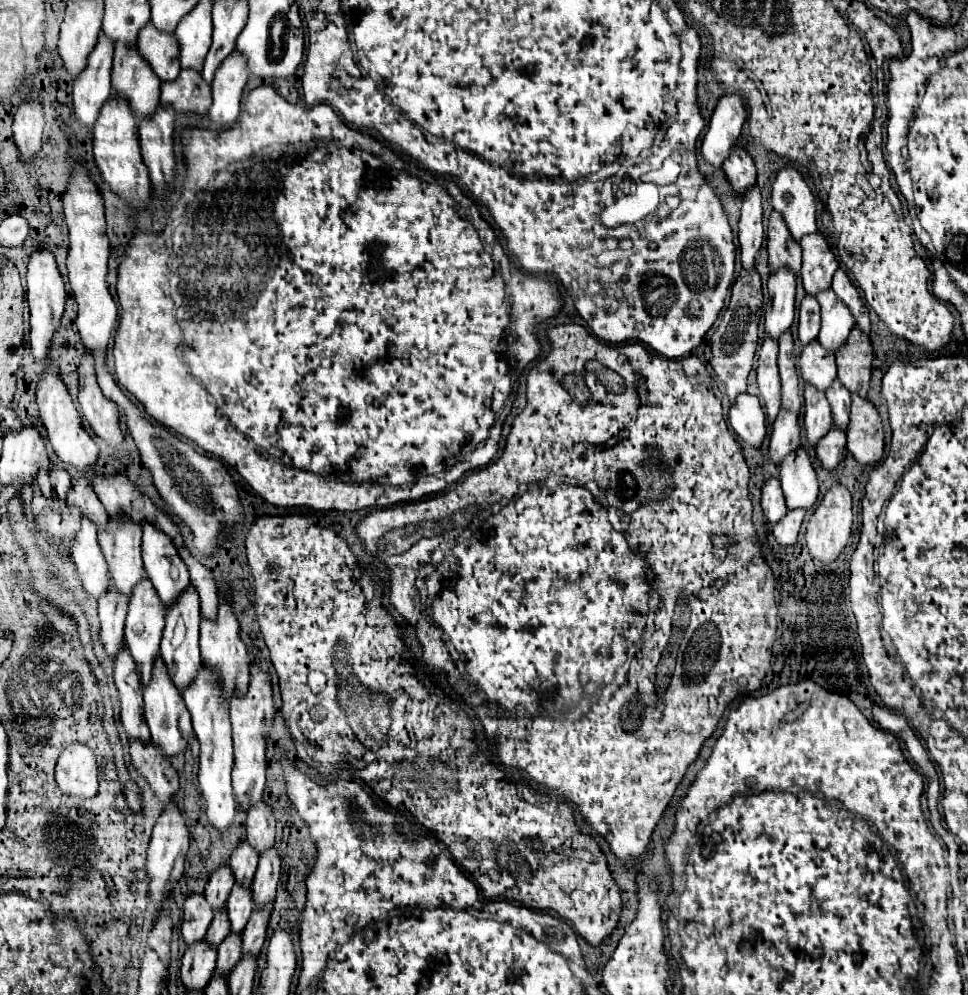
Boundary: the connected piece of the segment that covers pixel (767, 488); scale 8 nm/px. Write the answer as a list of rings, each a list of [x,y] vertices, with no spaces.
[[[771,478],[765,482],[763,486],[763,496],[761,496],[761,508],[763,508],[763,514],[765,514],[765,520],[769,524],[777,524],[777,520],[781,520],[787,512],[785,508],[785,498],[783,498],[783,492],[781,492],[781,486],[779,486],[779,480]]]

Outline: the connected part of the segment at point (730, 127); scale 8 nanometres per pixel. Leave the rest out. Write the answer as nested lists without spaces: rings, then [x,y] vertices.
[[[725,94],[713,110],[709,130],[701,144],[701,156],[711,168],[721,168],[729,158],[745,122],[745,108],[739,94]]]

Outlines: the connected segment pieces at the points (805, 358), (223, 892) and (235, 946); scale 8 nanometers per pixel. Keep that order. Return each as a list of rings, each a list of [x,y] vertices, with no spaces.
[[[813,342],[803,348],[799,358],[799,368],[803,380],[813,388],[817,388],[819,392],[827,392],[833,380],[837,378],[835,356],[829,350],[821,348],[819,342]]]
[[[229,864],[219,866],[211,874],[211,878],[205,886],[205,898],[209,900],[213,912],[219,912],[221,908],[225,908],[225,900],[229,898],[229,892],[231,892],[233,884],[235,884],[235,880],[233,880],[233,872],[231,872]]]
[[[227,936],[227,940],[223,940],[221,948],[217,948],[217,972],[221,974],[229,974],[229,970],[235,968],[235,964],[239,964],[241,960],[241,936]]]

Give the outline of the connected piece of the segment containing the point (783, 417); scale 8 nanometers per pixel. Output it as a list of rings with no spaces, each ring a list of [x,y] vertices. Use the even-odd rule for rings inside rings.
[[[779,410],[779,416],[771,430],[771,442],[769,442],[769,456],[775,466],[781,464],[781,460],[787,456],[787,452],[795,452],[799,448],[799,422],[797,414]]]

